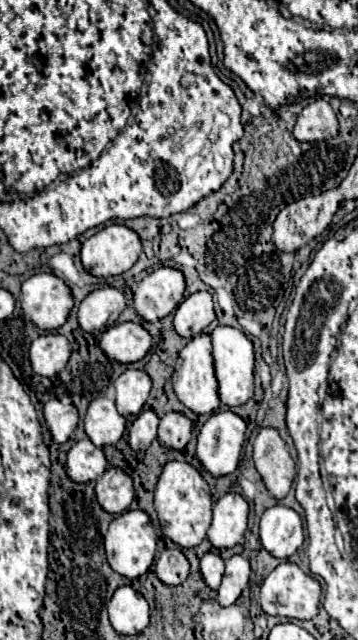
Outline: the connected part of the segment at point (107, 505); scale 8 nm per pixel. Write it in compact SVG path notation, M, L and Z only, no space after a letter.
M108 469L96 481L96 499L104 511L116 515L124 513L134 499L132 479L120 469Z

